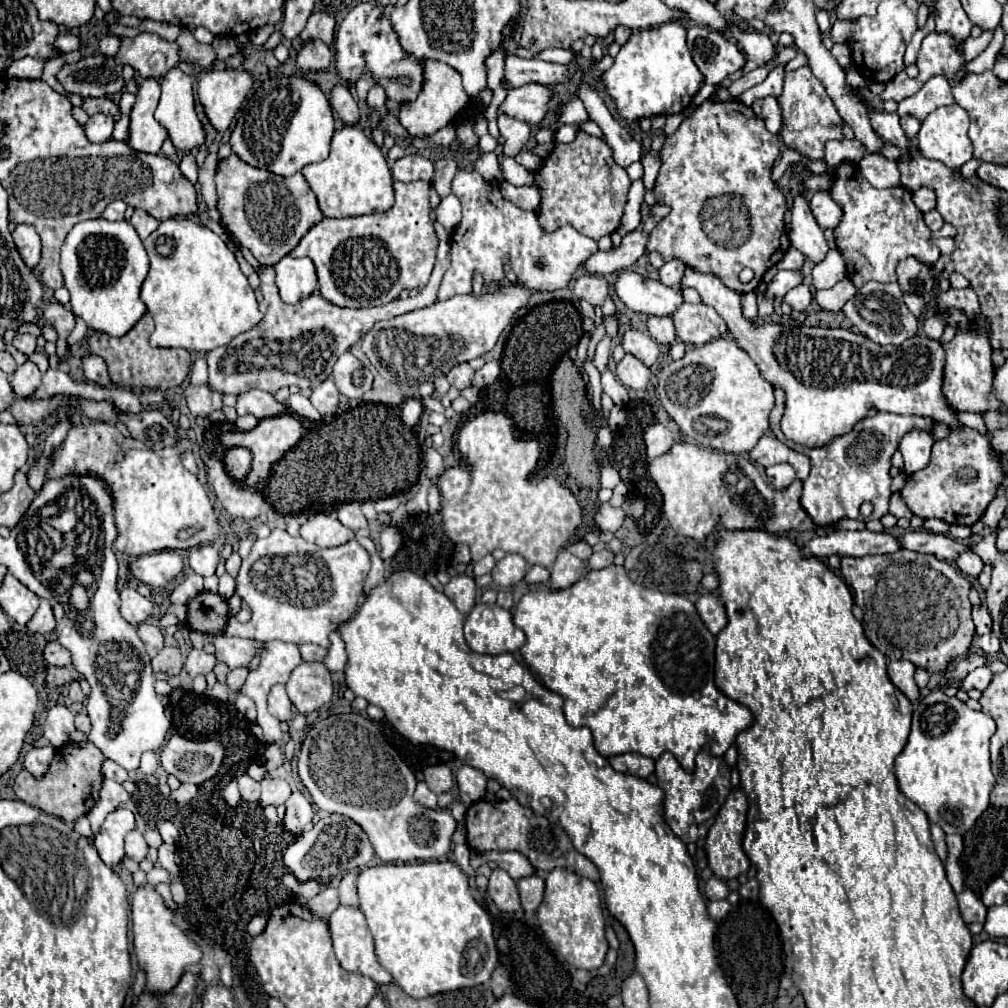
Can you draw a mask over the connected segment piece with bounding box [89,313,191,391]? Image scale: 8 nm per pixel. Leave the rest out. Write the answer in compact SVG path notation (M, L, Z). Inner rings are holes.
M145 313L139 319L139 323L127 335L119 339L109 337L107 333L93 333L93 337L89 337L89 353L97 353L105 357L113 385L119 385L119 387L139 387L141 385L147 389L167 391L183 383L191 367L189 351L187 349L153 349L149 345L151 331L153 331L153 319L149 313ZM111 341L117 341L117 343L111 343Z

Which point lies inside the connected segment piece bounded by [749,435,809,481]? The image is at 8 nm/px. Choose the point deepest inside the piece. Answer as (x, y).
(769, 451)

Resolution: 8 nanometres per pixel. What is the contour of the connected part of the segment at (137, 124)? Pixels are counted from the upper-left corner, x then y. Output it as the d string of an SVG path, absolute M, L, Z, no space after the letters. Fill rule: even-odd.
M145 79L139 85L137 101L129 113L129 137L127 145L141 153L157 155L161 151L163 141L167 139L167 131L153 121L153 111L159 103L161 85L157 79Z

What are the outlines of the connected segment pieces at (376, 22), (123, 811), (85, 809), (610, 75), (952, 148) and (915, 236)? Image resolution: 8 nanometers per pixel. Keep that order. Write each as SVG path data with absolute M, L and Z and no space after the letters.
M359 3L353 11L345 15L335 35L337 69L343 79L355 83L361 73L371 71L375 81L385 87L389 99L403 103L413 101L423 85L423 67L413 57L407 57L399 45L397 33L393 31L385 11L373 3Z
M117 807L105 817L99 833L95 835L95 845L105 865L113 867L123 861L125 857L123 839L133 829L135 829L135 815L127 807Z
M87 743L83 747L63 745L55 751L55 757L49 765L49 771L41 779L35 779L25 769L15 777L15 785L13 785L15 795L21 801L39 807L41 811L63 819L65 823L73 823L81 815L87 815L99 799L101 781L103 781L103 775L101 775L103 761L105 761L103 753L93 743Z
M663 23L655 29L641 29L621 47L611 69L603 71L601 83L611 99L617 103L617 111L623 119L635 121L653 115L681 113L689 107L693 95L703 85L703 75L691 59L685 27L681 23Z
M959 105L939 107L921 123L921 129L917 133L917 149L927 159L937 159L951 169L959 169L969 159L973 159L973 145L969 141L967 129L969 129L969 115L963 107Z
M841 163L833 173L831 185L833 199L843 207L843 219L835 227L835 243L839 253L845 257L847 277L859 289L867 281L893 283L895 267L905 257L915 257L921 263L933 265L939 259L937 239L955 237L955 231L931 231L923 223L923 213L911 199L911 191L905 187L875 189L851 163Z

